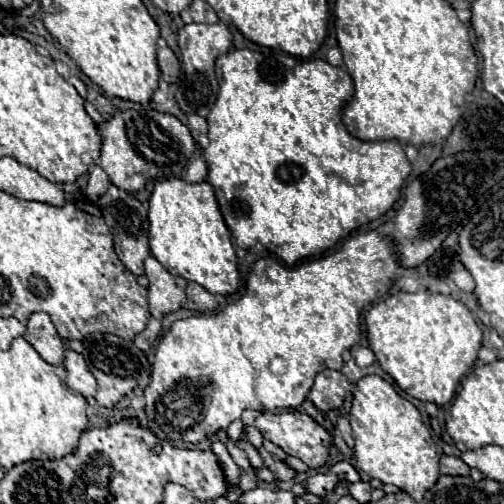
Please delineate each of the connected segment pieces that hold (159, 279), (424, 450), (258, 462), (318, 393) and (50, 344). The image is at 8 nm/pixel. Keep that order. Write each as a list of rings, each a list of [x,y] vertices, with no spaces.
[[[150,256],[144,262],[144,268],[146,268],[146,276],[150,280],[150,286],[148,286],[148,304],[152,308],[156,308],[160,314],[170,314],[170,312],[180,310],[182,304],[184,304],[184,300],[186,300],[186,280],[182,276],[170,274],[154,256]]]
[[[364,376],[358,380],[350,410],[350,424],[356,442],[356,466],[370,478],[378,478],[382,484],[398,486],[414,500],[422,500],[424,492],[436,484],[440,476],[440,458],[430,430],[424,426],[416,406],[402,398],[390,382],[380,376]]]
[[[240,440],[238,442],[238,446],[248,454],[248,460],[250,460],[250,464],[254,464],[254,468],[262,468],[264,466],[264,460],[262,460],[262,456],[260,456],[260,452],[250,444],[250,442],[246,442],[246,440]]]
[[[322,370],[310,390],[310,400],[322,412],[340,408],[346,396],[346,378],[336,370]]]
[[[36,312],[28,320],[28,328],[24,338],[34,346],[34,350],[54,366],[60,366],[64,360],[64,344],[58,336],[50,316],[46,312]]]

